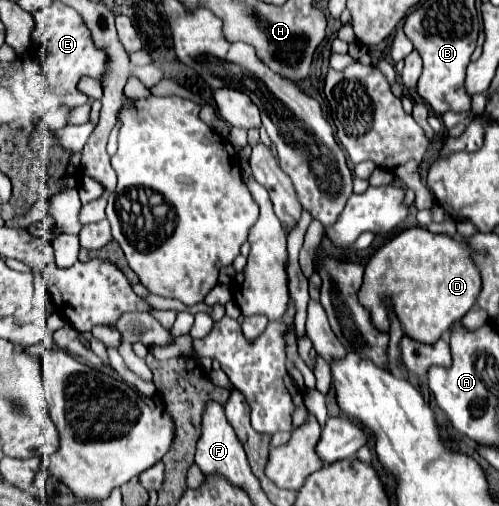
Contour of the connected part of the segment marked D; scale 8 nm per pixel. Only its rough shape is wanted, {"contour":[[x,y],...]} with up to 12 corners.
{"contour":[[412,227],[366,263],[360,303],[436,343],[476,303],[464,237]]}

